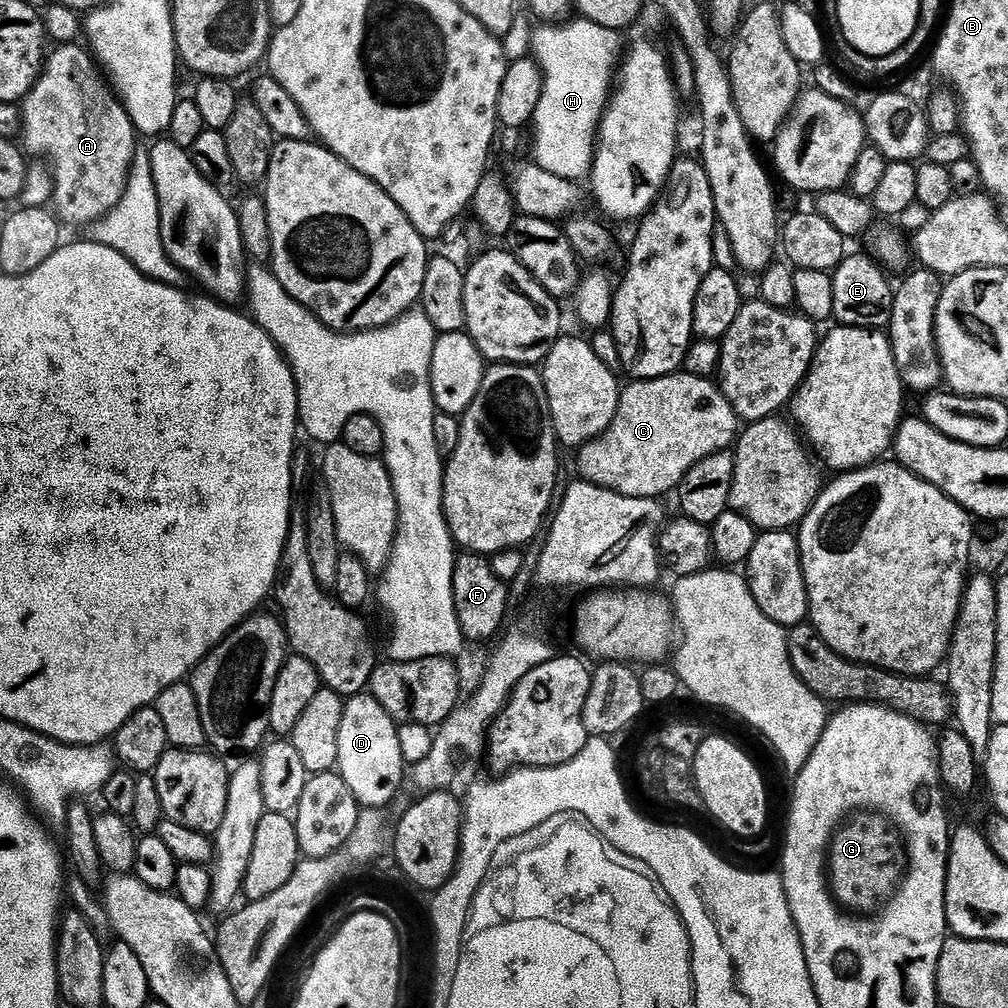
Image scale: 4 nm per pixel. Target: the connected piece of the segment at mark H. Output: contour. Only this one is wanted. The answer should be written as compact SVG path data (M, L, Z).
M575 18L569 24L564 22L544 22L532 36L532 52L535 64L540 68L540 95L536 108L532 111L530 128L532 132L531 159L542 170L550 170L550 174L558 174L567 180L583 181L591 171L594 163L594 127L598 120L602 103L610 92L608 78L610 70L615 67L614 54L621 33L614 28L595 24L593 20Z

